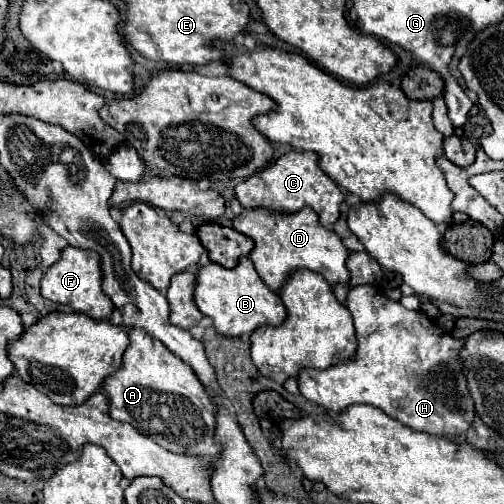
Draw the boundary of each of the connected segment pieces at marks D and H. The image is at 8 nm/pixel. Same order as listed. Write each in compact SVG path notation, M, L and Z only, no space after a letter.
M262 208L246 210L246 214L238 216L232 222L232 228L254 238L256 246L250 254L250 260L254 262L260 278L274 292L280 292L286 280L296 270L320 272L330 286L350 282L350 272L346 268L350 250L342 244L336 232L326 230L318 222L318 214L312 208L302 208L296 214L276 214L276 212L268 212Z
M364 284L350 288L348 310L354 318L358 338L356 358L330 366L328 370L302 370L298 376L302 396L332 414L340 414L352 404L372 404L380 406L388 416L400 420L414 430L452 438L466 434L476 416L476 408L472 404L468 382L460 362L460 350L466 340L450 336L440 326L436 326L424 312L406 310L400 302L390 300L376 286Z

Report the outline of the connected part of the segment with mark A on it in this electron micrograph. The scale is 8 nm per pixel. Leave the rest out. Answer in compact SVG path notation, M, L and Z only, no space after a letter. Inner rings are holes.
M140 328L130 330L130 346L124 352L124 366L104 380L104 392L110 400L110 416L128 422L162 448L176 454L200 454L216 460L220 444L214 438L216 412L214 402L196 378L192 366L176 358L162 342Z

